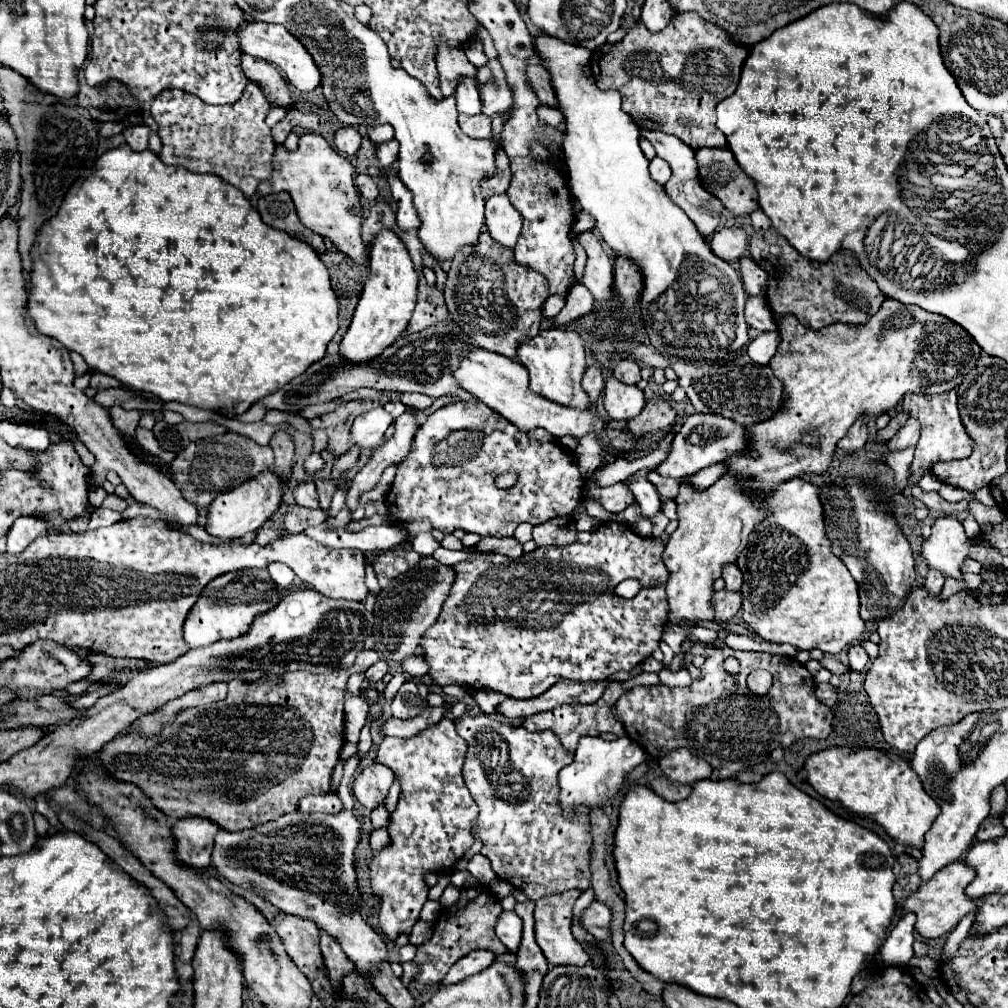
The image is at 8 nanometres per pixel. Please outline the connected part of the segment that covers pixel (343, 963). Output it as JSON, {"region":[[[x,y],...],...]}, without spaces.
{"region":[[[320,932],[320,948],[322,948],[322,956],[328,968],[330,980],[334,982],[334,986],[338,986],[342,976],[354,970],[354,964],[344,956],[338,940],[334,940],[328,932]]]}

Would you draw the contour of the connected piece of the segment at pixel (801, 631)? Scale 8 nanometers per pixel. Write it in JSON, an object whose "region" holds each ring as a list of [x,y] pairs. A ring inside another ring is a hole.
{"region":[[[802,478],[788,480],[766,500],[766,506],[772,510],[770,516],[752,532],[746,550],[736,560],[744,574],[742,618],[750,630],[758,632],[768,642],[788,642],[798,650],[818,648],[828,654],[840,654],[848,644],[860,638],[866,624],[858,614],[858,582],[852,580],[842,560],[830,552],[818,486]]]}

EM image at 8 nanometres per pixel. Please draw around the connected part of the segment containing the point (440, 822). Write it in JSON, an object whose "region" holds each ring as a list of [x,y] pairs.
{"region":[[[442,718],[412,738],[384,738],[376,760],[400,776],[402,792],[388,822],[390,842],[374,852],[368,866],[370,888],[380,900],[380,928],[388,940],[410,934],[428,900],[424,874],[452,874],[454,864],[474,844],[478,806],[474,804],[464,778],[462,764],[468,744],[456,730],[456,722]]]}

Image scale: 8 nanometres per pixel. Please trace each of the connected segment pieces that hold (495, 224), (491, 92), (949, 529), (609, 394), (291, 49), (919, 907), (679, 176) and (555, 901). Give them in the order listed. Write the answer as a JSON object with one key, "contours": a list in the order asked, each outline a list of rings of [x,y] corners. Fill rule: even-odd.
{"contours":[[[[504,194],[486,200],[484,216],[486,216],[486,226],[490,236],[506,248],[516,248],[518,234],[522,228],[522,216]]],[[[490,60],[480,72],[480,100],[482,100],[482,114],[494,116],[498,112],[508,118],[508,110],[512,106],[512,94],[504,76],[502,66],[498,60]]],[[[938,516],[932,534],[920,540],[920,556],[926,568],[962,582],[962,562],[968,558],[970,538],[956,516]]],[[[610,376],[606,380],[604,406],[611,420],[629,420],[644,410],[646,396],[638,386],[622,384]]],[[[244,20],[242,26],[238,28],[236,36],[238,36],[238,46],[240,46],[242,52],[252,54],[252,56],[258,56],[258,58],[264,58],[264,60],[276,64],[286,74],[286,80],[294,88],[298,88],[302,92],[312,92],[316,86],[320,86],[320,72],[318,72],[312,56],[280,24],[266,24],[266,22],[260,22],[260,20]]],[[[952,862],[946,868],[938,870],[936,876],[924,884],[904,902],[904,908],[910,912],[916,912],[916,930],[922,934],[922,938],[940,938],[956,928],[956,924],[970,912],[976,910],[976,902],[966,896],[966,886],[974,880],[976,872],[966,862]]],[[[642,130],[640,134],[642,134],[644,138],[648,138],[648,140],[654,144],[656,154],[658,154],[662,160],[666,160],[666,162],[670,164],[670,168],[672,168],[674,180],[668,180],[668,182],[666,182],[666,186],[664,186],[666,194],[670,196],[670,200],[672,200],[674,204],[678,204],[678,206],[688,214],[688,218],[696,224],[696,228],[700,230],[700,234],[708,238],[708,236],[716,230],[716,226],[720,224],[720,218],[722,218],[722,214],[726,212],[726,208],[724,208],[724,204],[722,204],[716,196],[712,196],[712,194],[702,186],[700,176],[698,176],[698,160],[696,160],[694,148],[690,148],[686,142],[678,140],[676,136],[670,136],[670,134],[658,132],[658,130]]],[[[568,890],[562,894],[554,896],[544,896],[542,900],[536,902],[534,910],[534,920],[536,920],[536,942],[542,948],[548,964],[576,964],[584,966],[588,962],[588,954],[584,952],[582,944],[572,936],[570,932],[570,922],[572,922],[572,906],[576,898],[580,896],[580,890]]]]}

